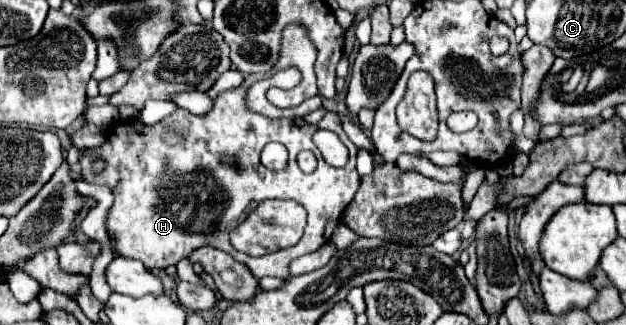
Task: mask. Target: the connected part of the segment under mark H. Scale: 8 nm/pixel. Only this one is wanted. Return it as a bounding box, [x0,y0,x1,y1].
[79,70,359,278]

